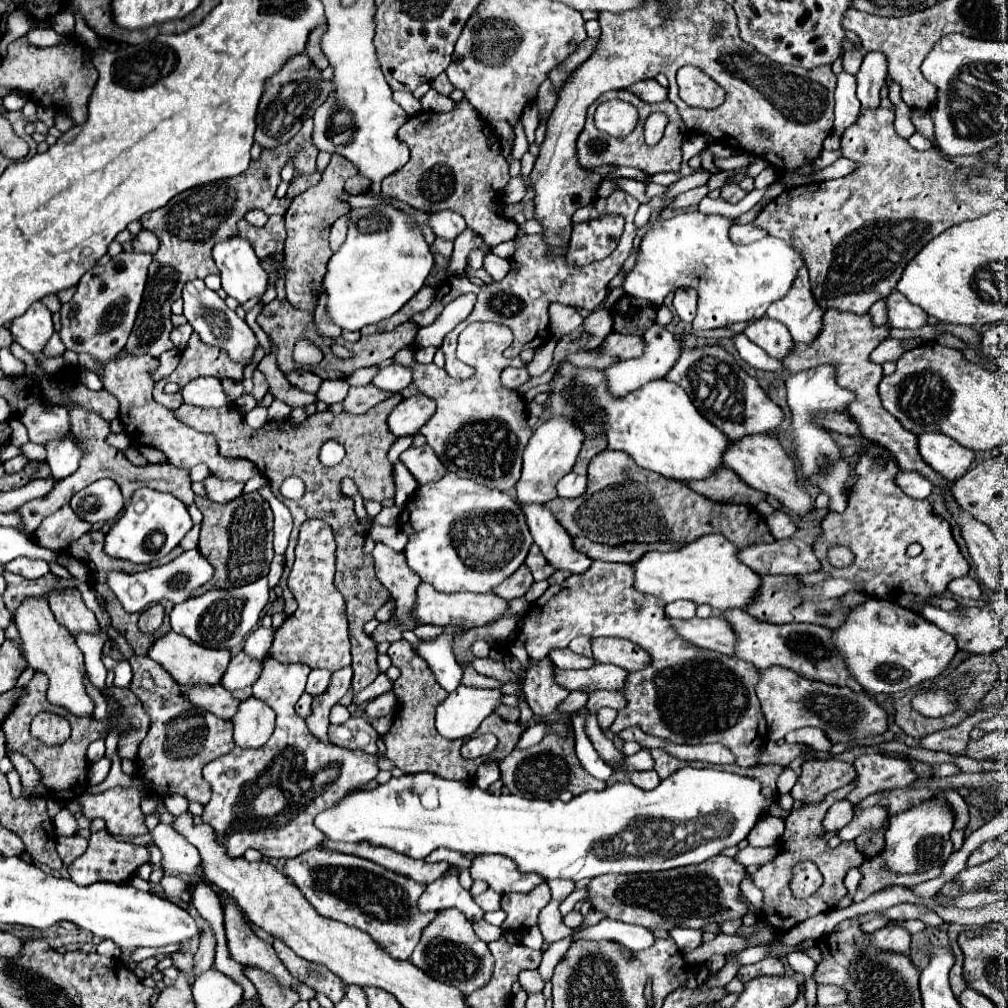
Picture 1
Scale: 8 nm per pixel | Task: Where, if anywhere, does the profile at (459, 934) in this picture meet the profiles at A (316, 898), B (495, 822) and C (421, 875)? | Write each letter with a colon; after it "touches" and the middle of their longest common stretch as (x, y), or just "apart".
A: touches (420, 935)
B: apart
C: apart

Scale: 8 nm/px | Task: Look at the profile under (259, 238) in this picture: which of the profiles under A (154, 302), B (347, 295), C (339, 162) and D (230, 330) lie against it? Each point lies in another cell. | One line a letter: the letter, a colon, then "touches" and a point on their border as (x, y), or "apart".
A: touches (237, 226)
B: apart
C: touches (286, 234)
D: apart

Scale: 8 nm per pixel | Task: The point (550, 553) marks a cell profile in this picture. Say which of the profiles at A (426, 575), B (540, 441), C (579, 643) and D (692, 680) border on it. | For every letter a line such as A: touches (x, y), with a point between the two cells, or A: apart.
A: touches (527, 523)
B: touches (531, 503)
C: apart
D: touches (585, 571)

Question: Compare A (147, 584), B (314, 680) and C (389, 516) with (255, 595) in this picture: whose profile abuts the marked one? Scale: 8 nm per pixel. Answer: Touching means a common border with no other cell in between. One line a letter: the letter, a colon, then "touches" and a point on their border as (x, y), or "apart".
A: touches (185, 600)
B: apart
C: apart

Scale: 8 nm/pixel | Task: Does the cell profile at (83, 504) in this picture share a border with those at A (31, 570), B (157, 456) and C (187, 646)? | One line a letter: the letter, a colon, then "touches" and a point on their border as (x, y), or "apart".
A: apart
B: apart
C: apart

